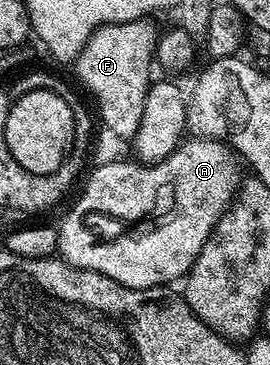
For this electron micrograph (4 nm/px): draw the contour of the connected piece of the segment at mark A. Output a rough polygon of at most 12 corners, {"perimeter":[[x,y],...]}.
{"perimeter":[[184,141],[175,210],[57,226],[63,261],[125,288],[186,276],[240,193],[226,141]]}

